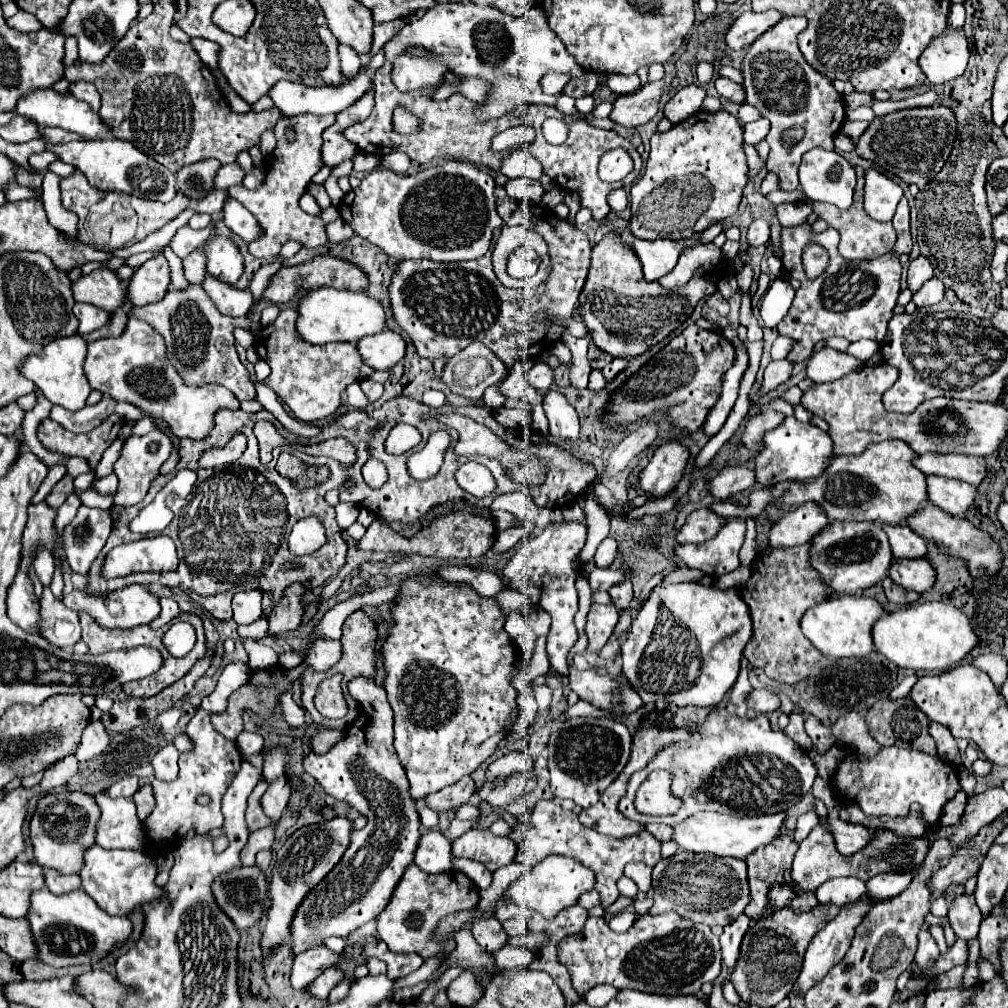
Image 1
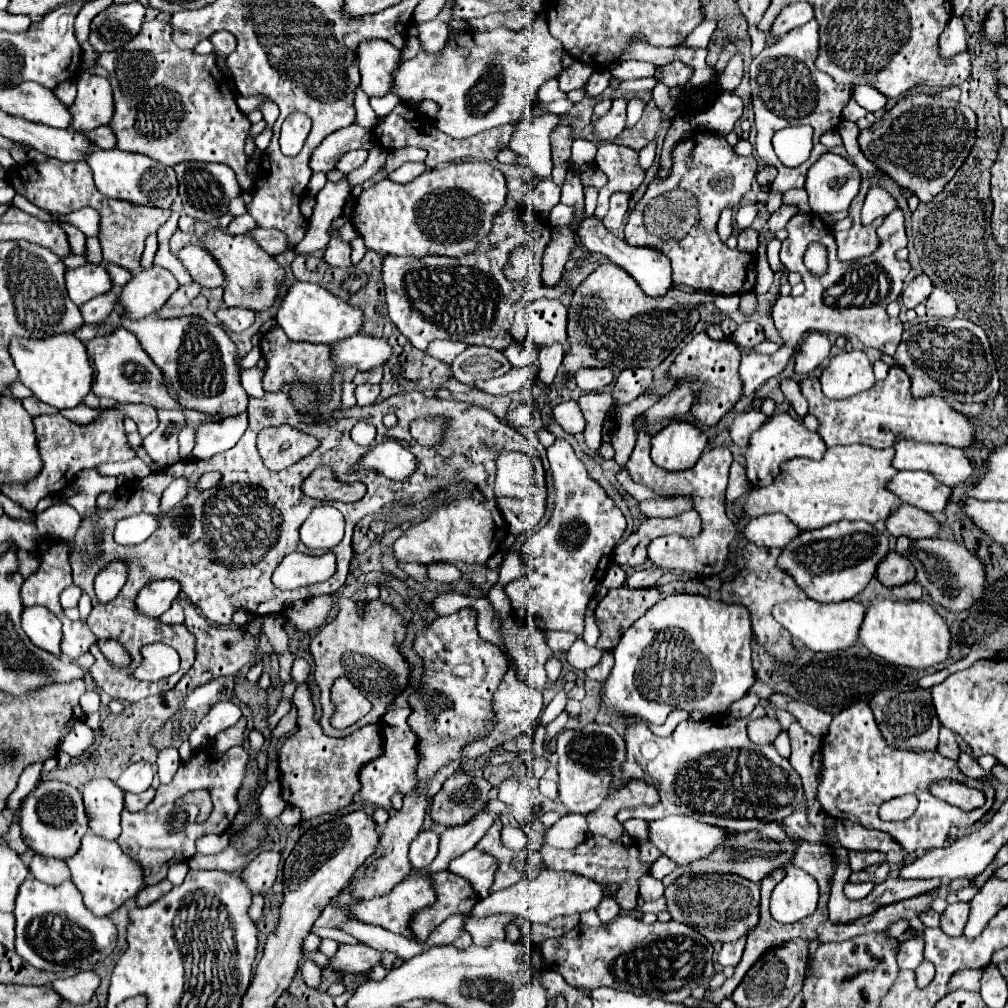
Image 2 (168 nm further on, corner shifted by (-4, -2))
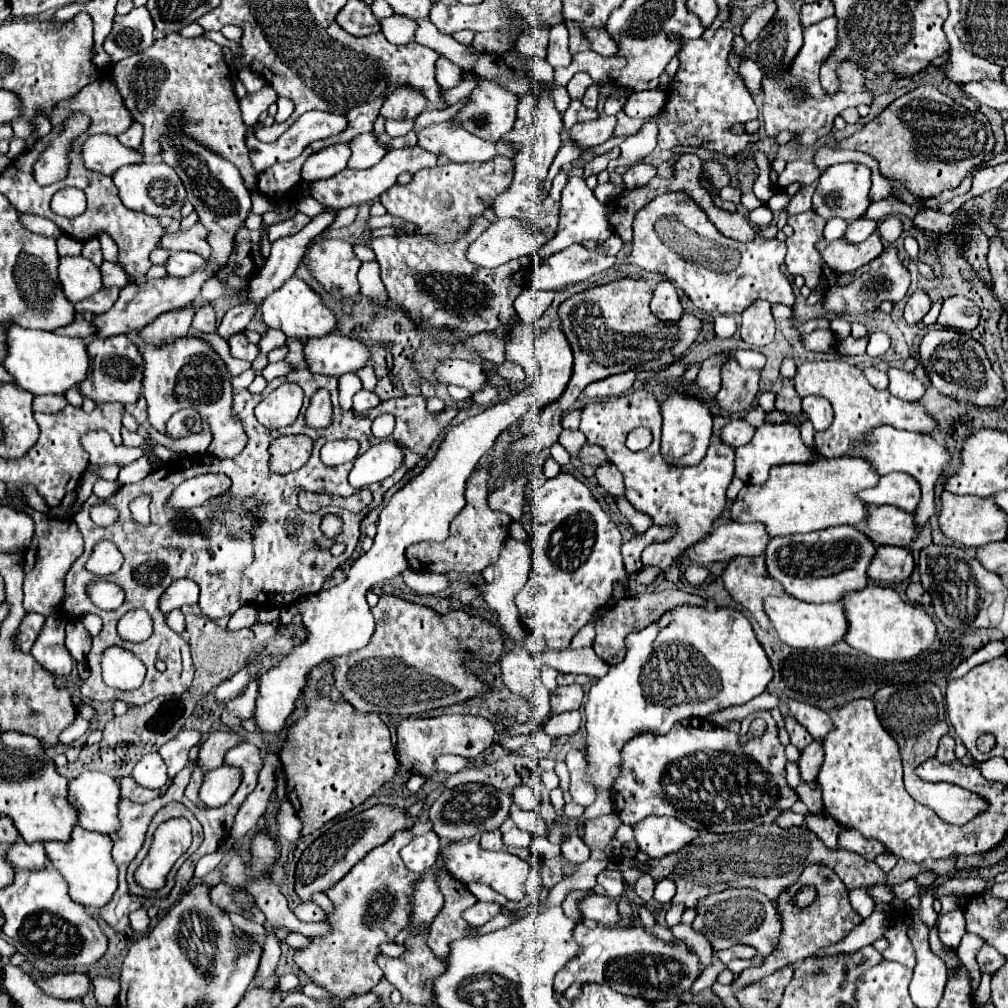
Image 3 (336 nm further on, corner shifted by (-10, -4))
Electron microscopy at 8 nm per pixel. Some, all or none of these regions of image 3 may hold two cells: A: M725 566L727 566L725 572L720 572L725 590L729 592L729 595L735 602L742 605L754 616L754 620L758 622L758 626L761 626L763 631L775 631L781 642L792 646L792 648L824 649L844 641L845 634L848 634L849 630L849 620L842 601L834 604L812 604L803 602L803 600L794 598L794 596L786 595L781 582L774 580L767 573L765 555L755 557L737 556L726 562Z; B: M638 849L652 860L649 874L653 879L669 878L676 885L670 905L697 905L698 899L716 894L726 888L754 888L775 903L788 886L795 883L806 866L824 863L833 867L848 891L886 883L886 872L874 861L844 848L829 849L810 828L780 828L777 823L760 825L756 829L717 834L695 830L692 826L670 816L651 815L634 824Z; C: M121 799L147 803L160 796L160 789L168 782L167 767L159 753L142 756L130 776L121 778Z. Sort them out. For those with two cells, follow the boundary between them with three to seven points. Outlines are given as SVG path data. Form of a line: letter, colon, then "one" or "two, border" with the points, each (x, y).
A: two, border (785, 595), (769, 595), (763, 601), (764, 609), (773, 629)
B: two, border (700, 831), (683, 848), (652, 859)
C: two, border (131, 775), (132, 779), (139, 785), (159, 789)

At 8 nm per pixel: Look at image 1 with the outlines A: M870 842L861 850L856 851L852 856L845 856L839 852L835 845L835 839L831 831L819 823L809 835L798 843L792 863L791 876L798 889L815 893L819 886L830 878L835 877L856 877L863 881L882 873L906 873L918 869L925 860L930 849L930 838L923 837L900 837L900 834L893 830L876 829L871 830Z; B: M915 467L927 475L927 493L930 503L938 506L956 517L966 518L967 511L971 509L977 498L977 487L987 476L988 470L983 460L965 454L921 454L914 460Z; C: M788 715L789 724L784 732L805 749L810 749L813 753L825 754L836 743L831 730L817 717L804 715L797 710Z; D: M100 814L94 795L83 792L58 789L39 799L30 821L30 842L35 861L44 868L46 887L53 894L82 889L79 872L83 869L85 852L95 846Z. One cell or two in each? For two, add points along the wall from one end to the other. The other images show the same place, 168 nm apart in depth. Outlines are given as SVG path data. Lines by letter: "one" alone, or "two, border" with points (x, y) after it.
A: one
B: two, border (927, 475), (933, 474), (956, 478), (976, 487)
C: two, border (804, 715), (803, 727), (810, 738), (811, 749)
D: two, border (44, 869), (51, 868), (56, 869), (60, 873), (78, 874)

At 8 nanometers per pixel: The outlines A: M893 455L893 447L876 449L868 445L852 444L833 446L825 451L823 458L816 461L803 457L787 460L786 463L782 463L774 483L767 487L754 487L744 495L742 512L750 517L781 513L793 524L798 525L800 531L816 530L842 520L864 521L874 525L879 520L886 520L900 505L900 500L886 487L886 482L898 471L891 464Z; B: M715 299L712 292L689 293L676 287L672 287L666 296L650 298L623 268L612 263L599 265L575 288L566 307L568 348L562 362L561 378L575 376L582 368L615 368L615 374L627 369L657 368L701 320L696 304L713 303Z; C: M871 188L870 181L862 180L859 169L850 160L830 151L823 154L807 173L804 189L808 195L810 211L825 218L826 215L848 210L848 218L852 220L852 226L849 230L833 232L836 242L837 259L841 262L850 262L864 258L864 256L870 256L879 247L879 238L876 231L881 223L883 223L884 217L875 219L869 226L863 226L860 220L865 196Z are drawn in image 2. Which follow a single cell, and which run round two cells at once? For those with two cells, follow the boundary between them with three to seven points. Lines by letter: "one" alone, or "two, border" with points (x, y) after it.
A: one
B: one
C: two, border (862, 180), (857, 194), (851, 201), (848, 209)

